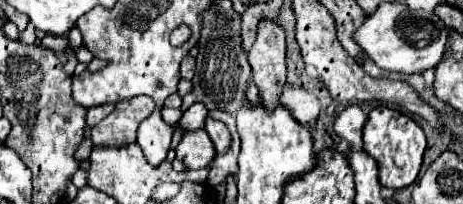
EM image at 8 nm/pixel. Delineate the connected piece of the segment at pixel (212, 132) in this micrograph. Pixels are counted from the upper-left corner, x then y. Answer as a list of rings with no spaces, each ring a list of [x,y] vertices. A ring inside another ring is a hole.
[[[207,118],[207,120],[205,120],[205,130],[207,130],[209,138],[213,140],[215,150],[217,150],[219,154],[225,154],[225,152],[229,150],[229,146],[231,146],[231,136],[229,136],[227,126],[225,126],[223,122],[217,122],[217,120]]]

